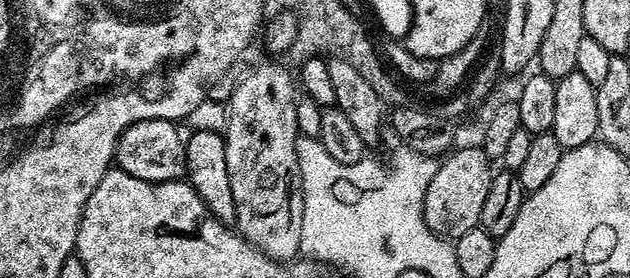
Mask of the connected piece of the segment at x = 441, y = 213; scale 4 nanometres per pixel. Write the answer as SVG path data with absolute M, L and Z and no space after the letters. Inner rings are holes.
M459 147L451 150L451 155L439 162L438 172L432 177L424 193L424 221L434 234L453 241L460 233L479 226L480 209L484 209L484 200L488 198L488 185L492 178L492 161L481 147Z

